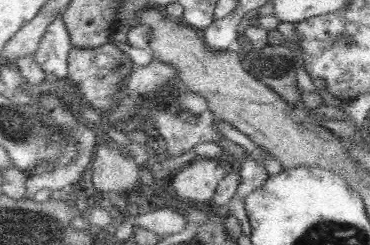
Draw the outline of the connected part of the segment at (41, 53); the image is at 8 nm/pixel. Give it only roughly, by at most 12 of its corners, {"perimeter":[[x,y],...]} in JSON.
{"perimeter":[[63,17],[45,30],[35,59],[45,75],[68,75],[71,36]]}

